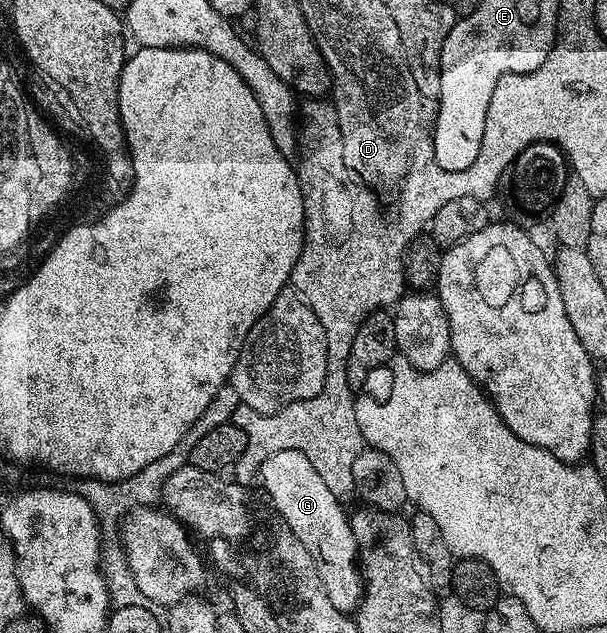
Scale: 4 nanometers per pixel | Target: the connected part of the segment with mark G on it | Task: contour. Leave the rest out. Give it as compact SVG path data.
M278 450L263 459L257 477L263 481L263 490L271 497L276 512L283 517L282 525L298 542L305 544L309 556L313 556L317 576L321 576L321 584L325 584L325 592L333 608L354 611L363 598L363 576L357 561L351 519L348 511L343 511L331 483L323 479L323 471L311 463L305 452Z

